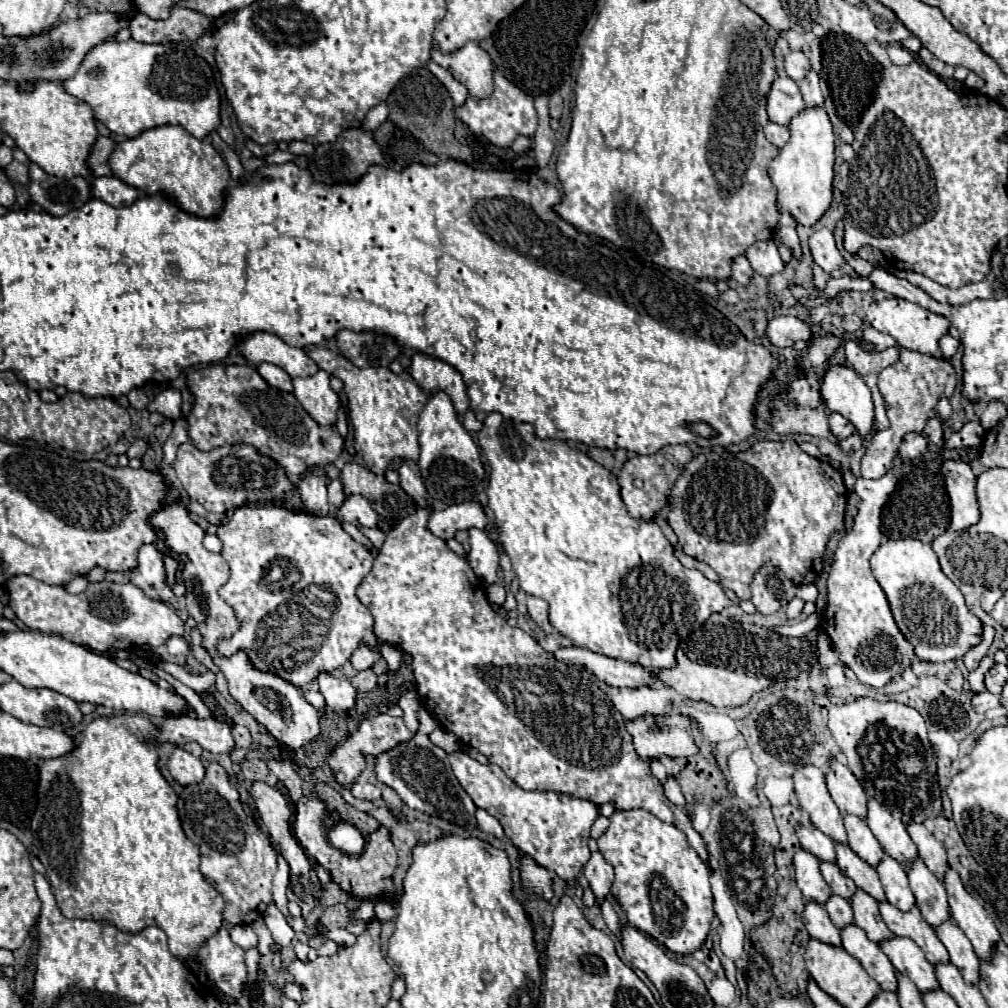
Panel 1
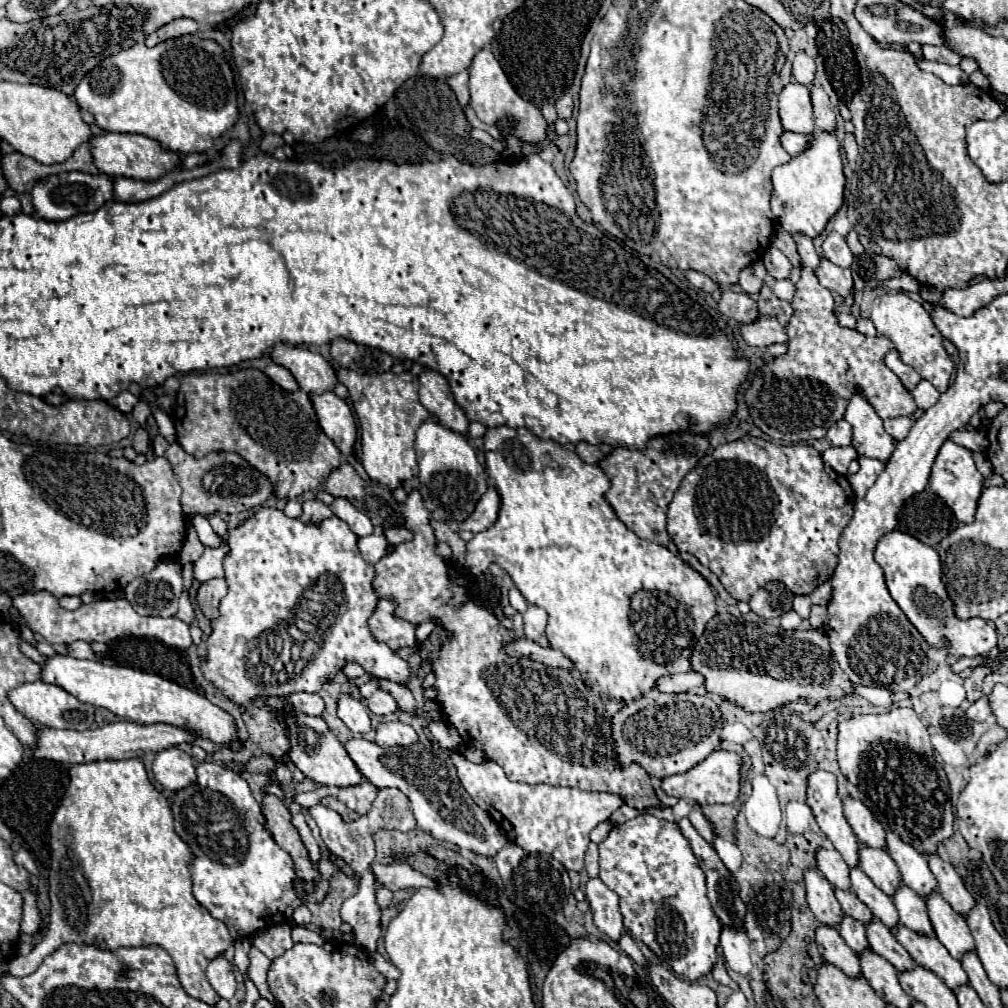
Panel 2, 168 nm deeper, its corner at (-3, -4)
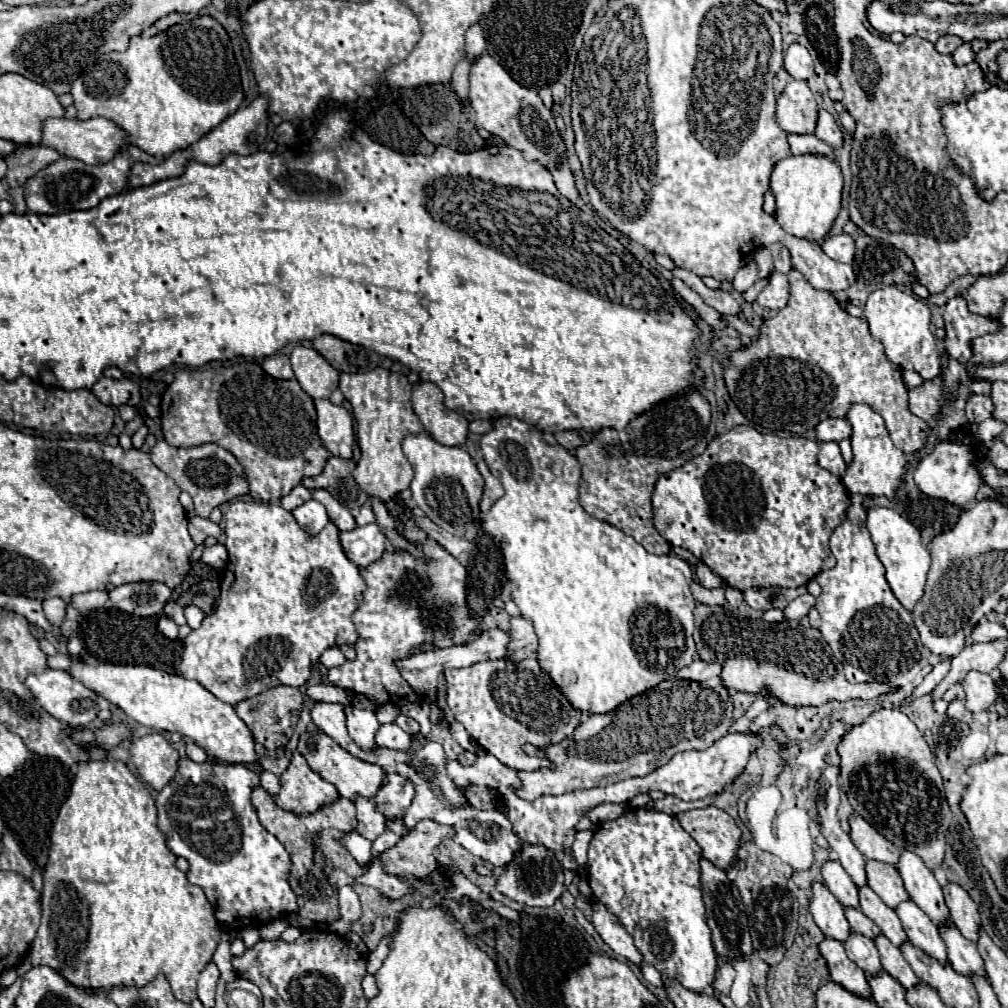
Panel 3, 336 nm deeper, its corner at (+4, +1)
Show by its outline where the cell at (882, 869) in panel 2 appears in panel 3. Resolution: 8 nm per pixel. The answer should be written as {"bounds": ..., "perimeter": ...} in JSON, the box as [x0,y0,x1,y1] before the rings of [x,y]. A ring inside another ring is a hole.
{"bounds":[866,860,908,908],"perimeter":[[[866,860],[866,876],[868,876],[868,886],[890,908],[896,908],[902,900],[908,898],[902,878],[892,864],[878,862],[878,860]]]}

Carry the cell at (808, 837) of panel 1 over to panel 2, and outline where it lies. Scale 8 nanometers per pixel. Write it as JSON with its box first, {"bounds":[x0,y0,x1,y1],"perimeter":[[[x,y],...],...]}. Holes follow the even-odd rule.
{"bounds":[817,849,849,891],"perimeter":[[[819,849],[817,851],[817,869],[825,875],[825,879],[837,887],[849,891],[849,867],[845,865],[843,857],[835,849]]]}

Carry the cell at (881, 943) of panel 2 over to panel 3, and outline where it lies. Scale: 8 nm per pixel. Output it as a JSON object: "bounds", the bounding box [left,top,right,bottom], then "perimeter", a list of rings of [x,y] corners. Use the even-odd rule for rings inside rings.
{"bounds":[874,936,918,988],"perimeter":[[[876,936],[874,938],[874,944],[880,952],[880,962],[882,962],[882,968],[894,976],[904,988],[912,988],[918,984],[918,978],[916,974],[912,972],[912,968],[908,966],[908,962],[904,960],[902,952],[898,946],[894,946],[886,936]]]}

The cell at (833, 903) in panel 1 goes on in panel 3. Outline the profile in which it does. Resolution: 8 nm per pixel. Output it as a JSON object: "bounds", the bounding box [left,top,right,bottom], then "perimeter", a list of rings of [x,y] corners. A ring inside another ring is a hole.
{"bounds":[844,932,882,974],"perimeter":[[[850,932],[850,936],[844,940],[844,950],[846,950],[848,958],[854,960],[866,974],[876,974],[882,970],[874,940],[870,940],[858,932]]]}

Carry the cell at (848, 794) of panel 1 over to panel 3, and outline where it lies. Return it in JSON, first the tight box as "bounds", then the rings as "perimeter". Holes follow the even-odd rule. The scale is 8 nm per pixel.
{"bounds":[850,814,900,866],"perimeter":[[[858,814],[850,816],[850,838],[852,838],[854,846],[864,854],[864,858],[882,860],[886,864],[896,866],[900,850],[896,850],[896,846],[890,840],[886,840],[882,834],[878,834],[878,830],[874,826],[870,826]]]}

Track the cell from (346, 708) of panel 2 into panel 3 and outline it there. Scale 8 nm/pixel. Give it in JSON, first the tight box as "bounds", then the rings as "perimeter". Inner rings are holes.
{"bounds":[344,704,380,752],"perimeter":[[[348,704],[344,708],[346,712],[346,726],[350,736],[354,738],[354,742],[364,748],[366,752],[374,752],[376,744],[374,744],[374,734],[380,726],[380,722],[376,720],[374,712],[366,712],[362,708],[356,708],[352,704]]]}

